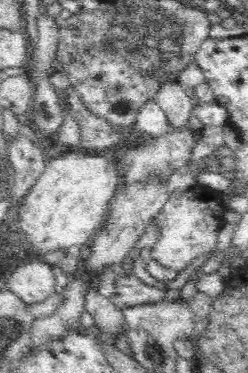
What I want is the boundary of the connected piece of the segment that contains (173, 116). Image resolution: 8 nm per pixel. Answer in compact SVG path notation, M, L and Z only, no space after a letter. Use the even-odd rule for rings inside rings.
M178 81L164 82L155 93L154 99L166 112L169 124L172 124L175 129L184 129L188 126L187 123L194 103L186 95L186 91Z

